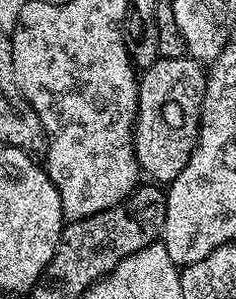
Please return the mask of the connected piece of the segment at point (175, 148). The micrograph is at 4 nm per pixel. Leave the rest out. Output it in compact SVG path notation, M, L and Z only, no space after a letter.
M190 56L160 57L139 74L140 90L136 108L136 128L132 141L136 145L136 162L153 182L170 183L186 167L196 146L204 92L208 90L206 69Z

